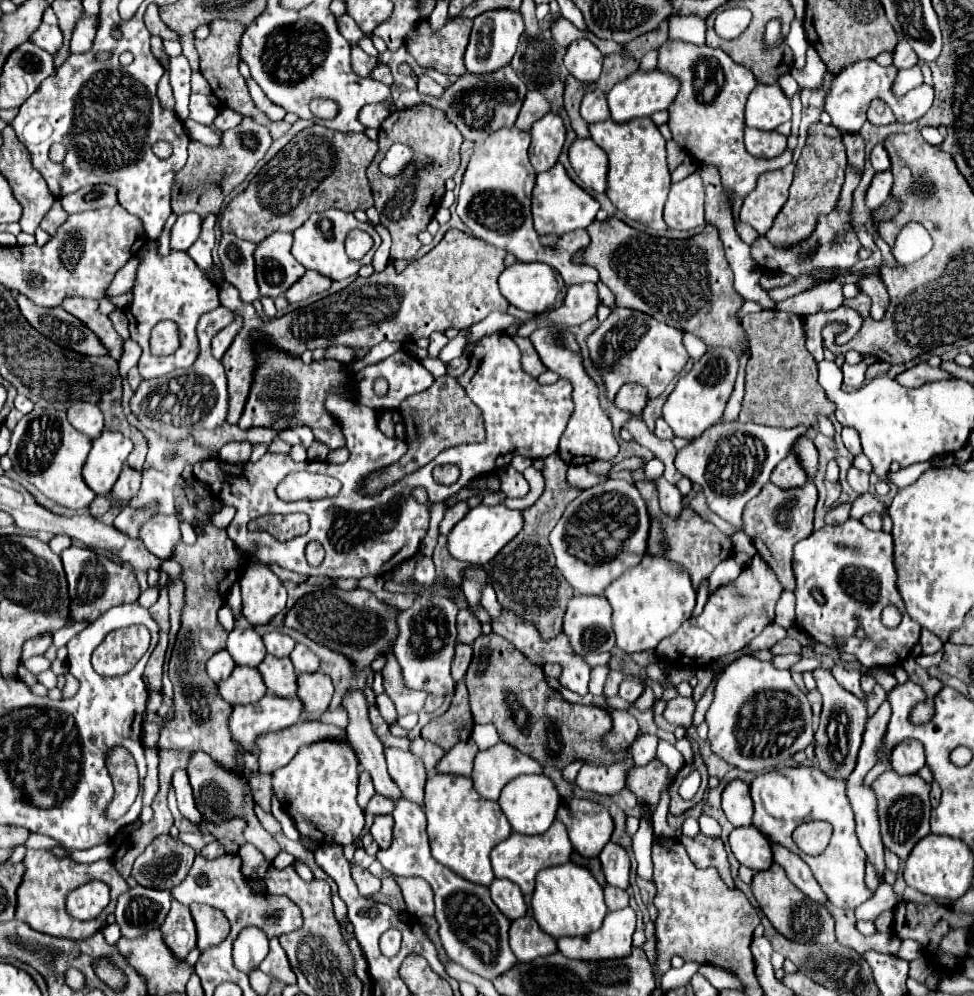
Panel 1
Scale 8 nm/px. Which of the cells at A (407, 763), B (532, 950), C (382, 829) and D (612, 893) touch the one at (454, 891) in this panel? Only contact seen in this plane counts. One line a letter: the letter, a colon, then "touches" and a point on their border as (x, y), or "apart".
A: touches (411, 801)
B: touches (510, 944)
C: touches (392, 834)
D: apart

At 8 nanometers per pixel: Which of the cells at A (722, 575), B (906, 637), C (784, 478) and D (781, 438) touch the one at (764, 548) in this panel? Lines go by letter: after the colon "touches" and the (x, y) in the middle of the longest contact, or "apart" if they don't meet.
A: apart
B: touches (793, 560)
C: touches (787, 489)
D: touches (749, 501)

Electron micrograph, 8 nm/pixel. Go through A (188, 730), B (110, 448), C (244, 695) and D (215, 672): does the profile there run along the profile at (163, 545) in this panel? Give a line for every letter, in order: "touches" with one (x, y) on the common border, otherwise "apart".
A: touches (174, 549)
B: apart
C: apart
D: apart

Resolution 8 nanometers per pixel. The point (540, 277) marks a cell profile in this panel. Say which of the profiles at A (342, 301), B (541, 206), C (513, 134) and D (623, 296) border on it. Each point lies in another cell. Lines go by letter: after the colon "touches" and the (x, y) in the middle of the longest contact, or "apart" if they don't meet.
A: touches (499, 287)
B: apart
C: touches (548, 265)
D: apart

